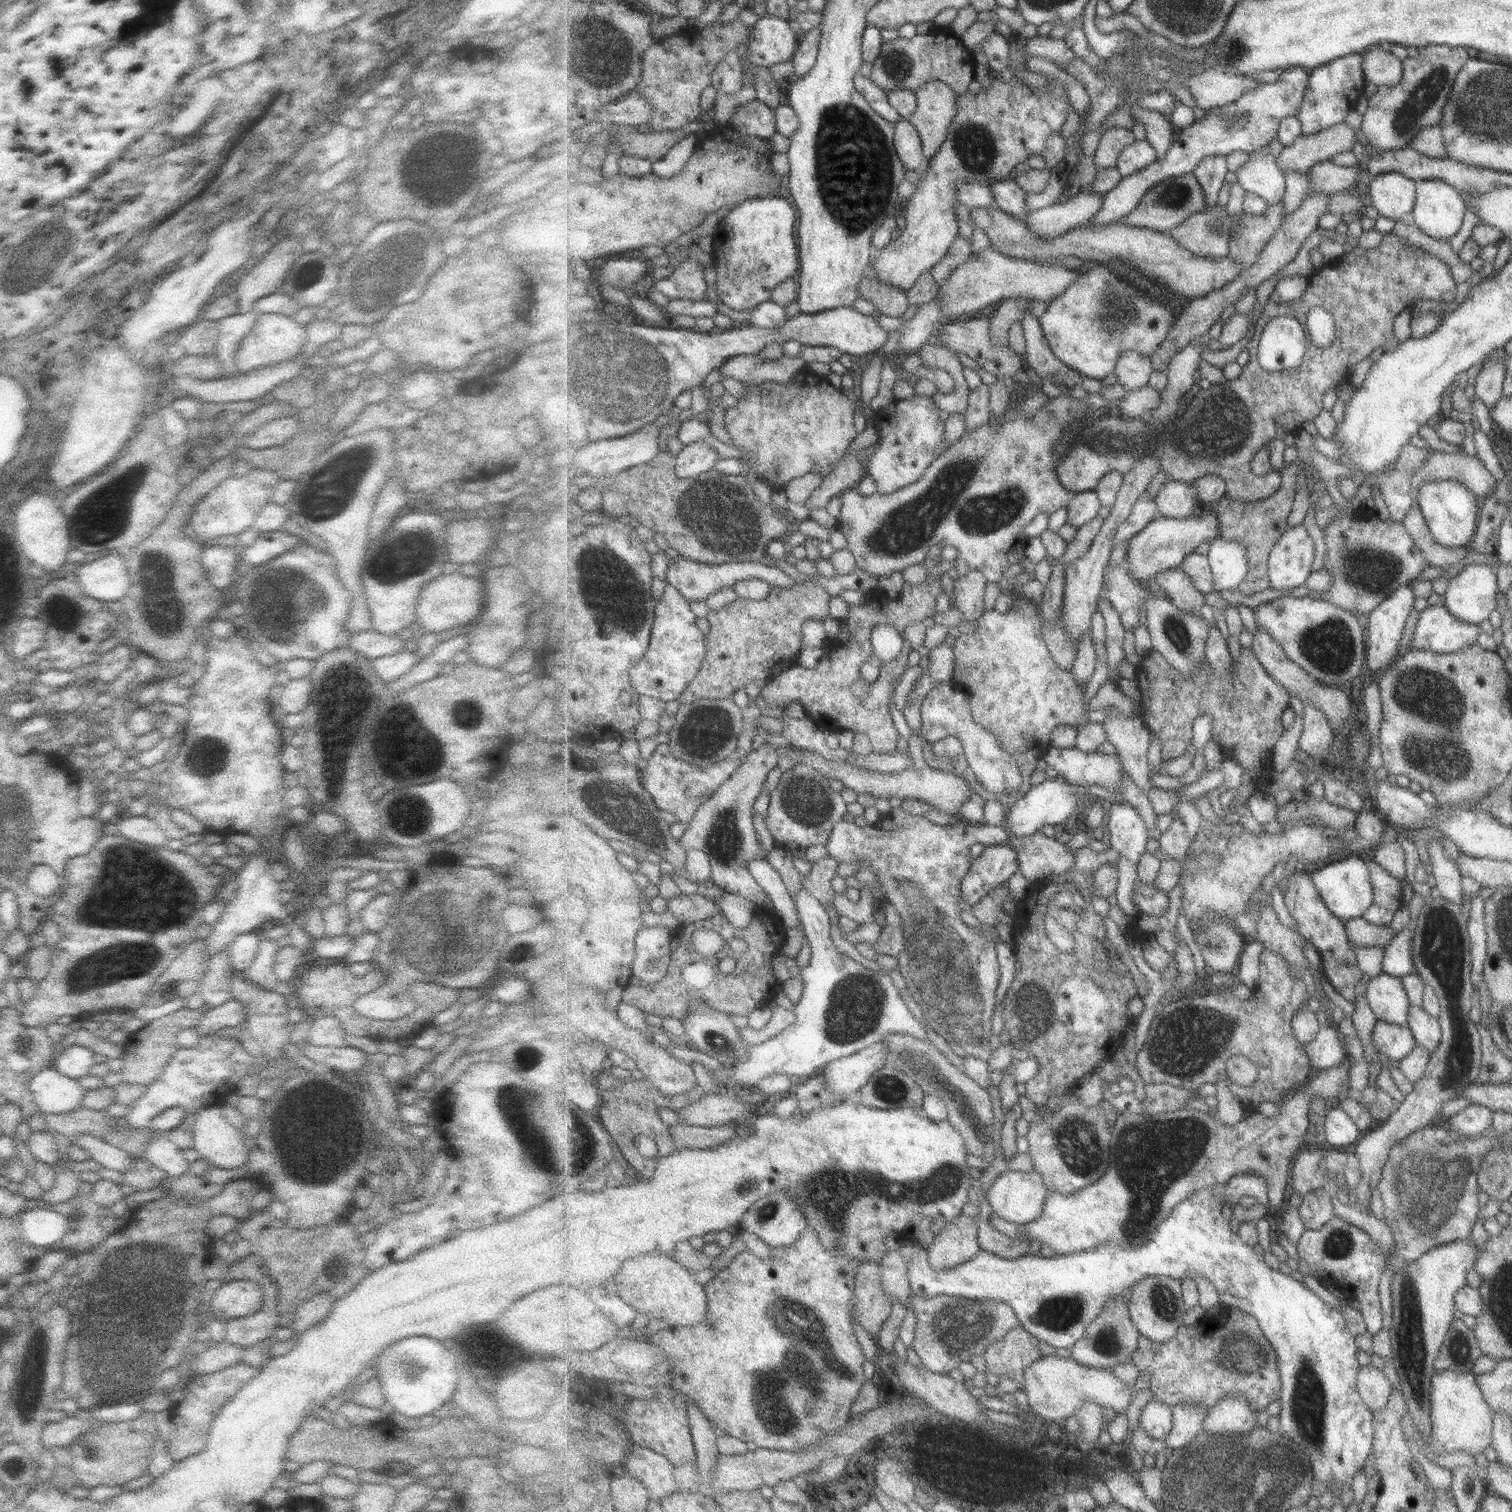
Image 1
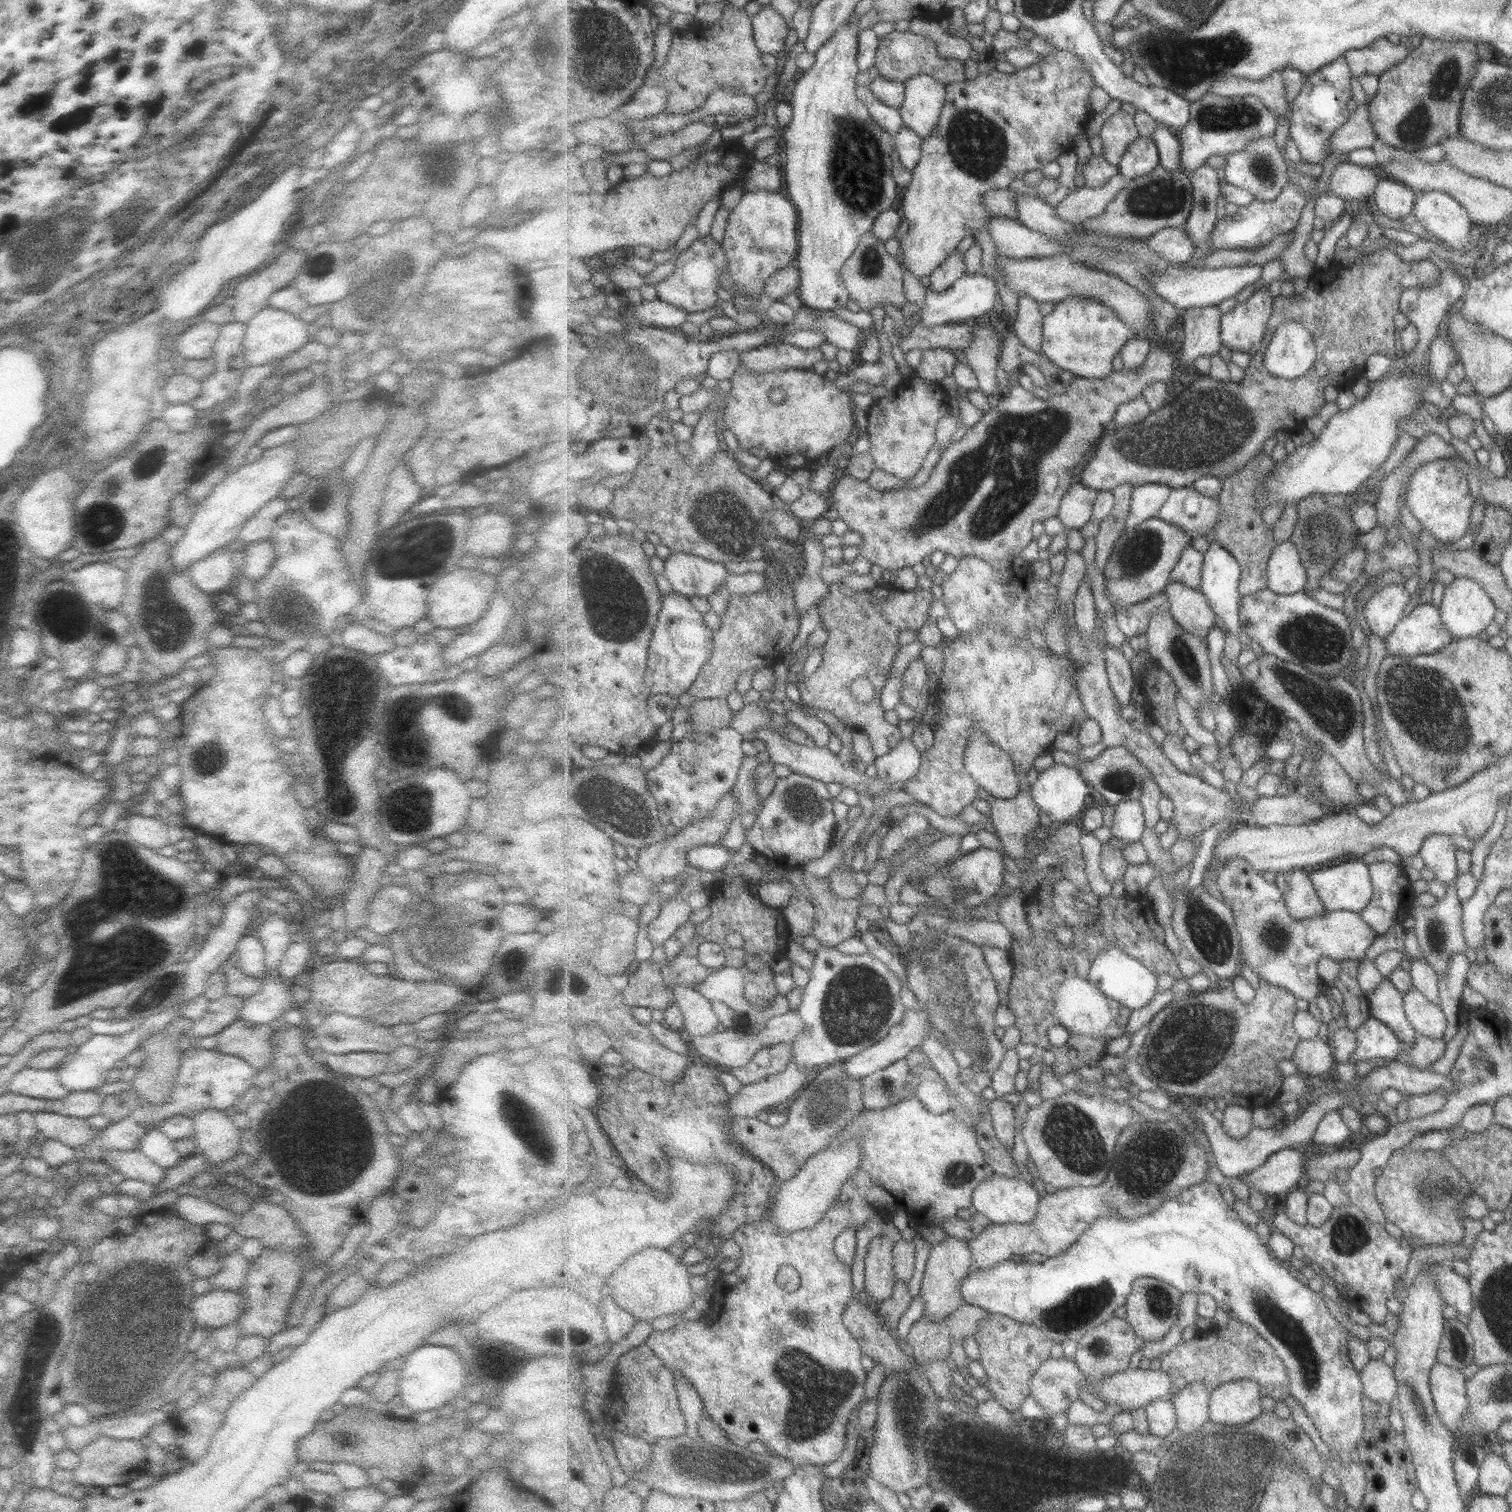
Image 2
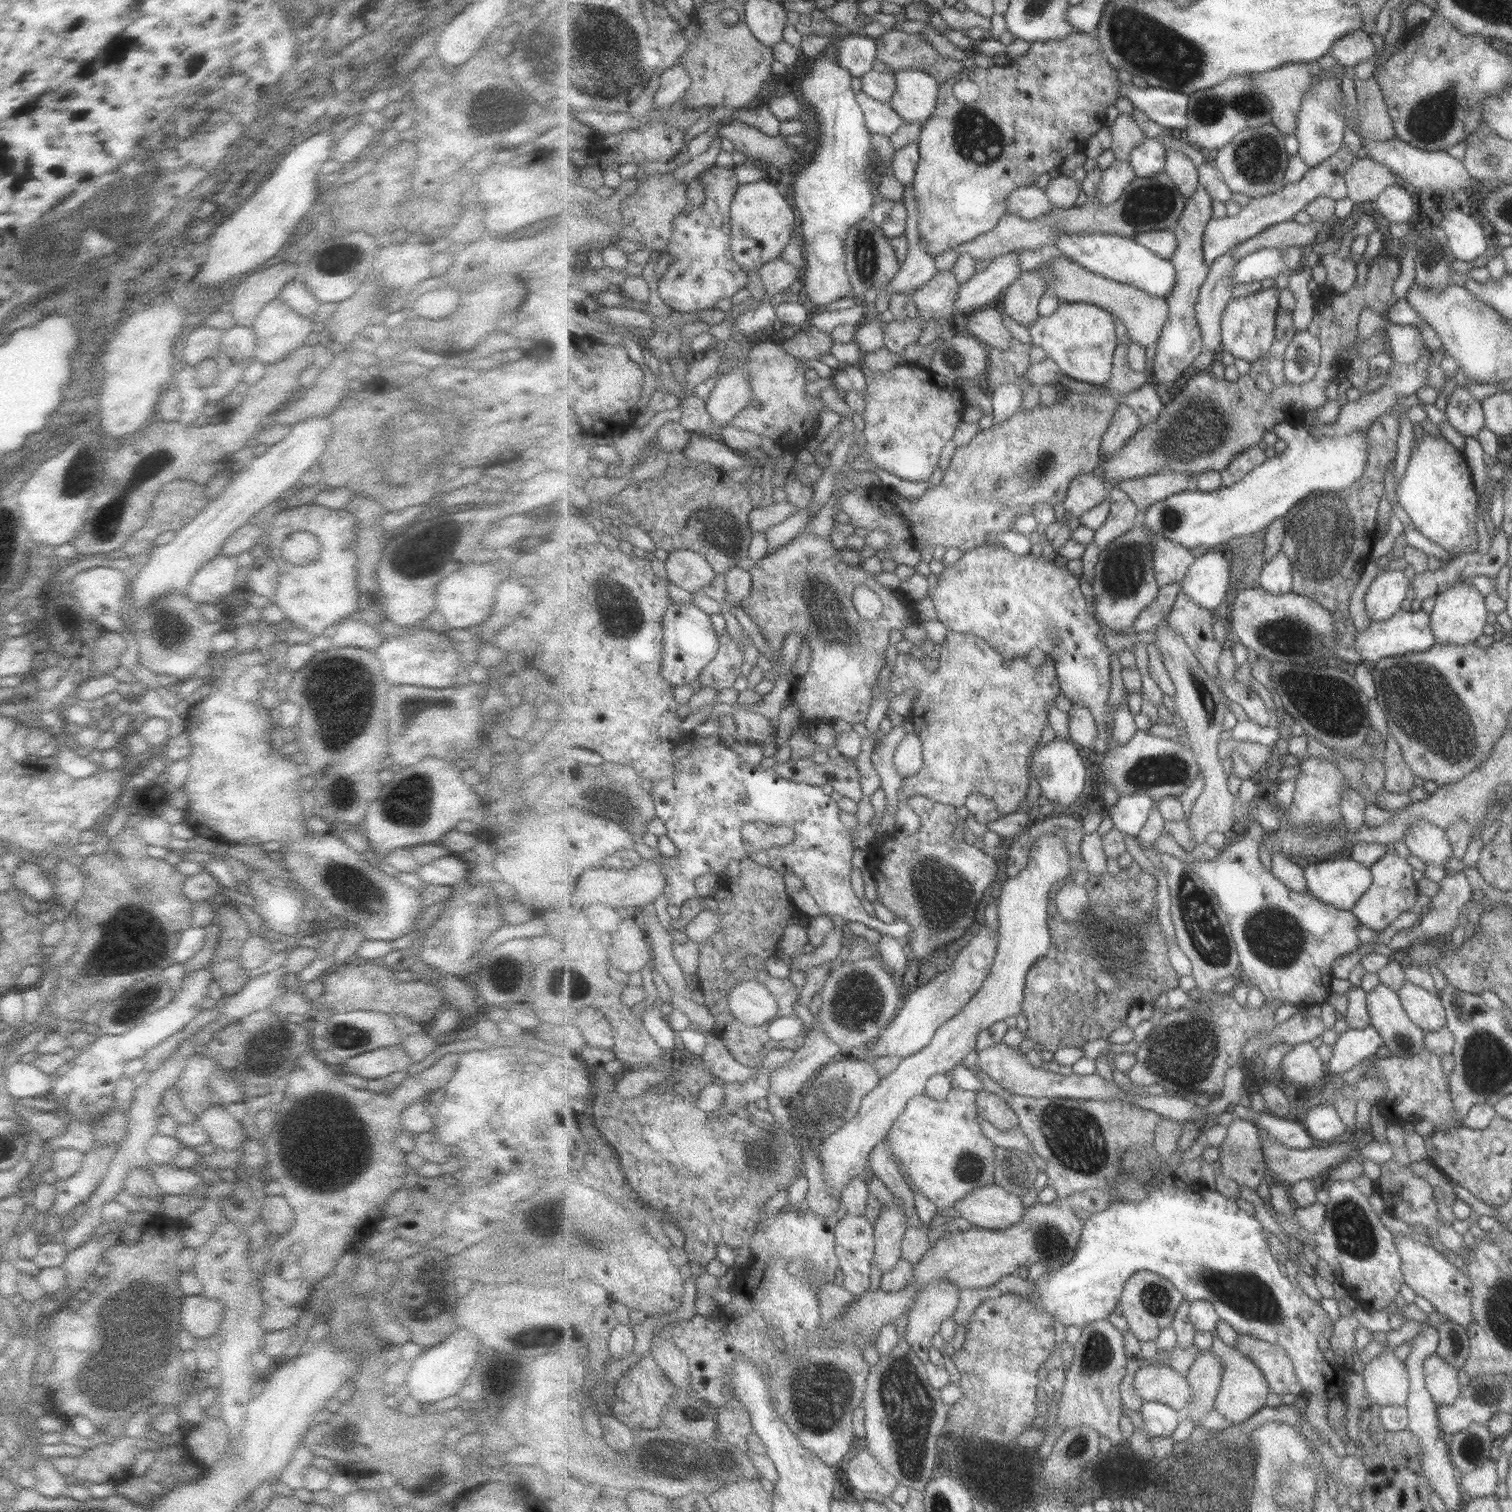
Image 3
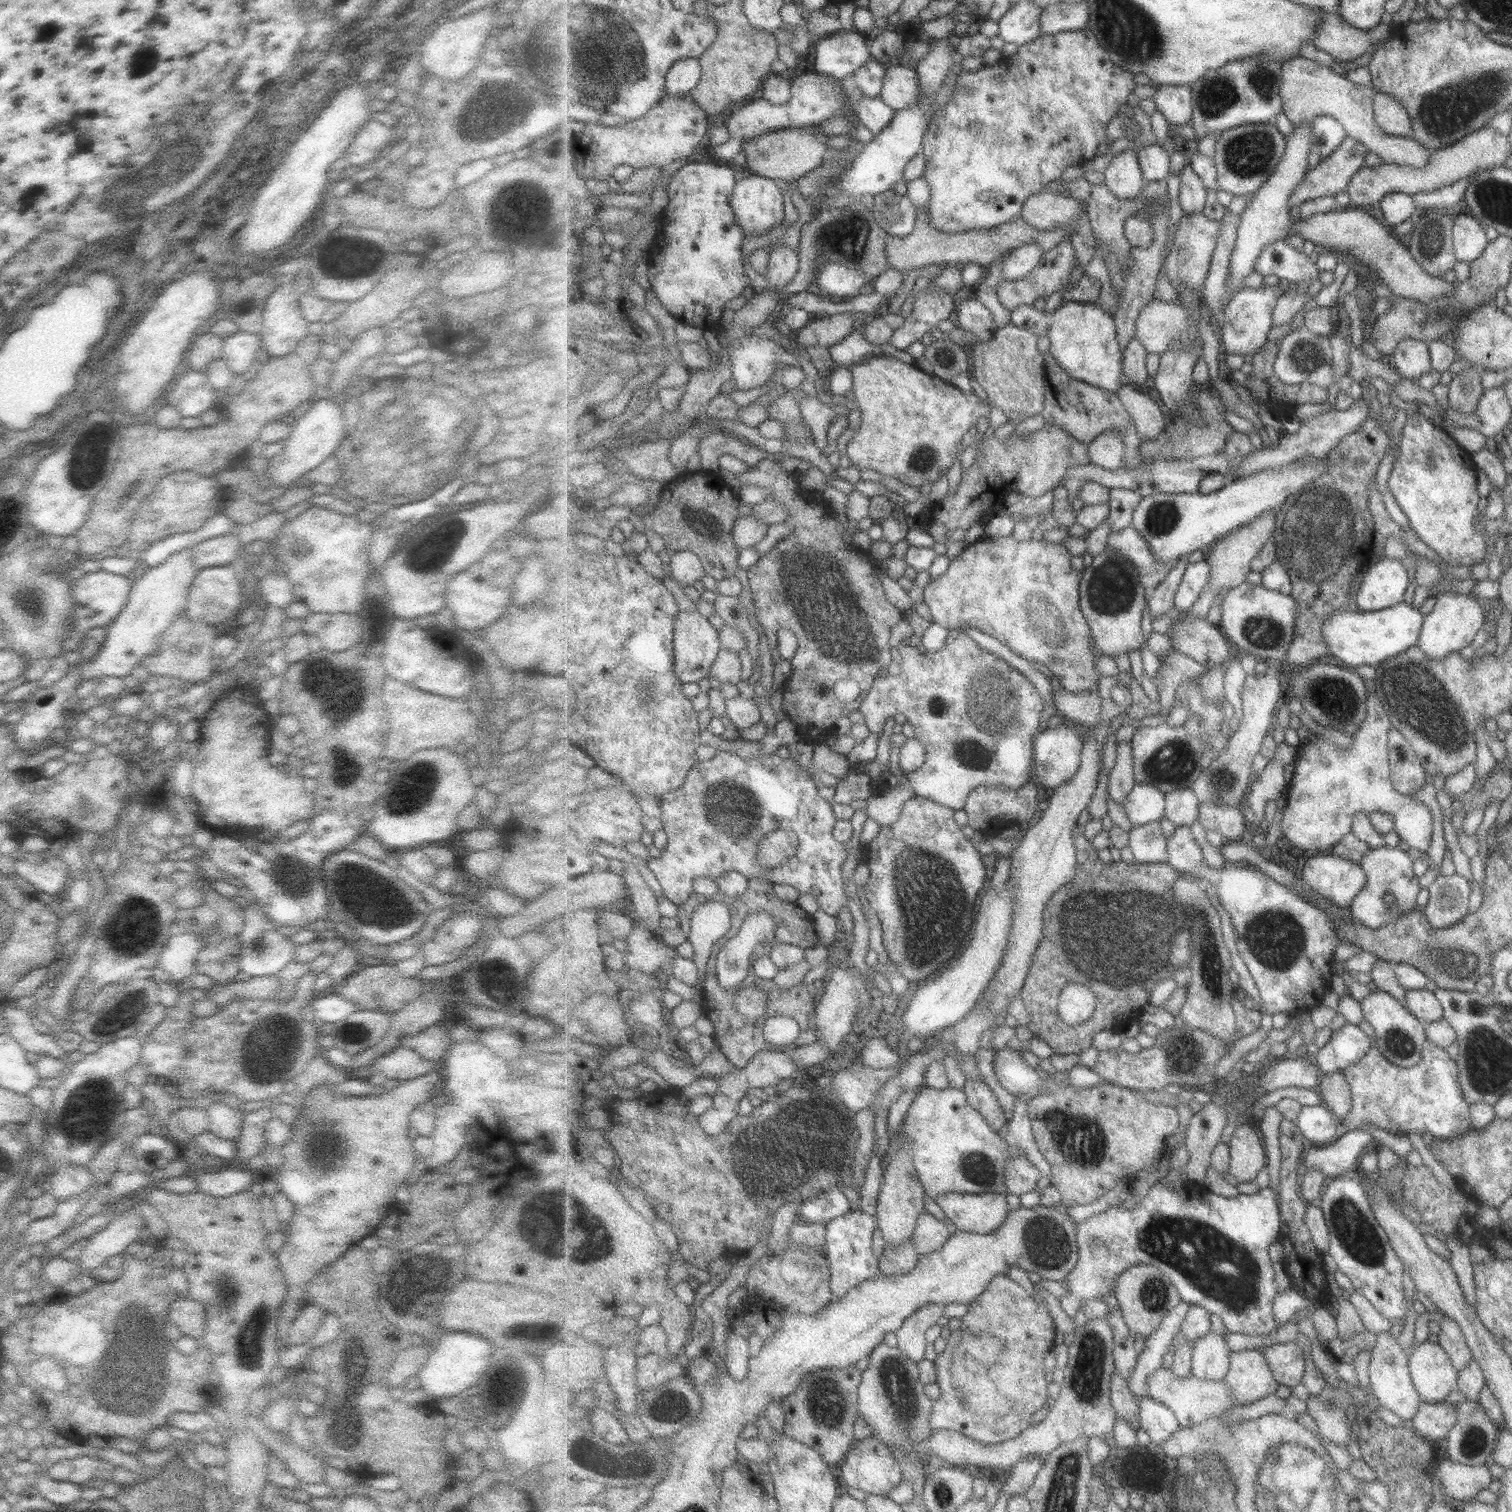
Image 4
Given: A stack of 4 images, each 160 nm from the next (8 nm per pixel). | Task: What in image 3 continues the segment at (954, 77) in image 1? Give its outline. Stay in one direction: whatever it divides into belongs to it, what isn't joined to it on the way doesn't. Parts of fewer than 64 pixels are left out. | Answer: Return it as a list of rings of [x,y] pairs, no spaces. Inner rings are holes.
[[[893,28],[876,38],[878,42],[878,59],[895,74],[902,70],[919,70],[930,73],[942,85],[949,79],[957,77],[966,70],[962,61],[945,58],[928,41],[927,38],[921,38],[920,33],[911,33],[901,31],[901,28]]]

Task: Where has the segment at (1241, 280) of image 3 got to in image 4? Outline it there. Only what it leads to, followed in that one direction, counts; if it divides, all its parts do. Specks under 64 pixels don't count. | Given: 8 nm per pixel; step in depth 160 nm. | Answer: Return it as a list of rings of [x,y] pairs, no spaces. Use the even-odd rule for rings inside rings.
[[[1285,239],[1269,244],[1263,254],[1259,256],[1259,262],[1255,264],[1255,272],[1264,276],[1277,276],[1287,280],[1291,286],[1298,282],[1310,283],[1319,278],[1319,268],[1316,262],[1305,256],[1303,251],[1295,250],[1289,246]]]

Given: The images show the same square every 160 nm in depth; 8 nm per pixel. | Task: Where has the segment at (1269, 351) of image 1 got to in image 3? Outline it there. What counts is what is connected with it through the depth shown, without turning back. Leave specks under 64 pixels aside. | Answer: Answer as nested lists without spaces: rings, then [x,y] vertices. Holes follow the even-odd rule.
[[[1298,331],[1284,356],[1284,375],[1289,382],[1310,381],[1320,369],[1321,341],[1309,331]]]

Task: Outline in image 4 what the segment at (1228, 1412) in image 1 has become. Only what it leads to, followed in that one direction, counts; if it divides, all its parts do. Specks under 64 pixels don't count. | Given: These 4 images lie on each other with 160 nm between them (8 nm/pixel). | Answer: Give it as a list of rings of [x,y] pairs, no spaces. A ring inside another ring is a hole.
[[[1254,1349],[1231,1352],[1230,1371],[1224,1381],[1237,1405],[1257,1402],[1279,1388],[1267,1358]]]

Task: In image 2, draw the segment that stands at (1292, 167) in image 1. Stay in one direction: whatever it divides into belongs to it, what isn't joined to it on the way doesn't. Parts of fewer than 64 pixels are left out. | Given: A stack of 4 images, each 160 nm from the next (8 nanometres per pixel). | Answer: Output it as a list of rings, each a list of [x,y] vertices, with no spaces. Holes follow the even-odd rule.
[[[1369,99],[1366,104],[1361,104],[1352,112],[1351,117],[1343,124],[1335,136],[1331,136],[1329,142],[1329,153],[1342,153],[1348,156],[1353,150],[1361,148],[1372,148],[1377,140],[1377,135],[1371,125],[1369,117]]]

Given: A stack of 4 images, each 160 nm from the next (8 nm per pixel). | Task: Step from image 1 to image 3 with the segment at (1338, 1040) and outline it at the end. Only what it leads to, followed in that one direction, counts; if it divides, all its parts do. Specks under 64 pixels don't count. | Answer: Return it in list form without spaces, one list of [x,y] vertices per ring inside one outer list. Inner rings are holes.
[[[1311,1042],[1294,1045],[1281,1063],[1280,1076],[1298,1083],[1308,1089],[1311,1084],[1319,1088],[1319,1082],[1323,1083],[1327,1078],[1327,1064],[1321,1060],[1317,1046]]]

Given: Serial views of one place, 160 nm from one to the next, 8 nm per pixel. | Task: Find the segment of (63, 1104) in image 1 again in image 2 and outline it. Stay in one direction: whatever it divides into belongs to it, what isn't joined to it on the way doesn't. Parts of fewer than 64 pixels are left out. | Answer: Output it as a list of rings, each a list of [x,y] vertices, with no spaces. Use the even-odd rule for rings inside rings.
[[[23,1068],[11,1077],[7,1091],[44,1100],[63,1099],[69,1093],[59,1082],[57,1068],[51,1070]]]

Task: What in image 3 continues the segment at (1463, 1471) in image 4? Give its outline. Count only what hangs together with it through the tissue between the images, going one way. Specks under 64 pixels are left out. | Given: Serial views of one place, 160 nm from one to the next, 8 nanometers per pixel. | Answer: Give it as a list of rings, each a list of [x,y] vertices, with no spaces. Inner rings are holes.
[[[1491,1458],[1481,1466],[1469,1472],[1461,1472],[1460,1475],[1461,1490],[1466,1499],[1493,1495],[1498,1480],[1495,1463]]]

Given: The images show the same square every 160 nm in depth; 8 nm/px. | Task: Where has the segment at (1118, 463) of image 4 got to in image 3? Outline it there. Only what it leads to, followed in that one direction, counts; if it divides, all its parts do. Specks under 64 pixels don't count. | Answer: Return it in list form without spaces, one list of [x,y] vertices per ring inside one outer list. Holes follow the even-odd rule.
[[[1123,403],[1115,413],[1102,442],[1103,461],[1116,453],[1142,427],[1140,416]]]

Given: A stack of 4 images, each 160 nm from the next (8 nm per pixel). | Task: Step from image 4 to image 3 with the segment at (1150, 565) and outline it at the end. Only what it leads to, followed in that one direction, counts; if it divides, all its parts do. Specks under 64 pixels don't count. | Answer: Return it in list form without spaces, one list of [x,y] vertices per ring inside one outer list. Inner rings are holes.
[[[1161,535],[1154,538],[1154,569],[1157,584],[1165,587],[1169,584],[1181,584],[1196,561],[1193,552],[1185,545],[1177,544]]]

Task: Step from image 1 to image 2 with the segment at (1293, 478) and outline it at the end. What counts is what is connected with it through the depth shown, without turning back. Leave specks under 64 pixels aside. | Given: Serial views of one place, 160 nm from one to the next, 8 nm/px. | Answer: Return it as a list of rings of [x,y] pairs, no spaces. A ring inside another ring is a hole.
[[[1261,451],[1247,463],[1241,471],[1223,479],[1223,490],[1219,496],[1222,504],[1220,519],[1214,528],[1214,539],[1228,548],[1239,561],[1242,577],[1239,582],[1239,594],[1242,597],[1254,594],[1268,586],[1268,563],[1278,545],[1274,535],[1274,525],[1266,524],[1261,509],[1256,507],[1256,494],[1262,488],[1262,482],[1276,468],[1276,463],[1269,454]]]

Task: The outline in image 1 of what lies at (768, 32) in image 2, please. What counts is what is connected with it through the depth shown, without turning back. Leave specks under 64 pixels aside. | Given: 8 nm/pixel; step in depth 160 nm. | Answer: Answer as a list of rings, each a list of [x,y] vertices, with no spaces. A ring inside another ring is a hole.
[[[765,16],[751,27],[747,60],[754,66],[775,66],[791,61],[798,50],[797,34],[791,30],[788,20]]]

